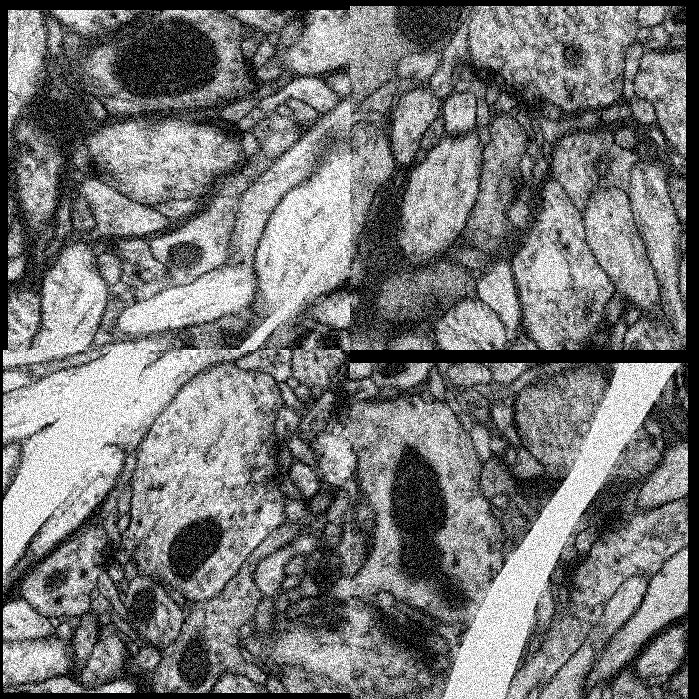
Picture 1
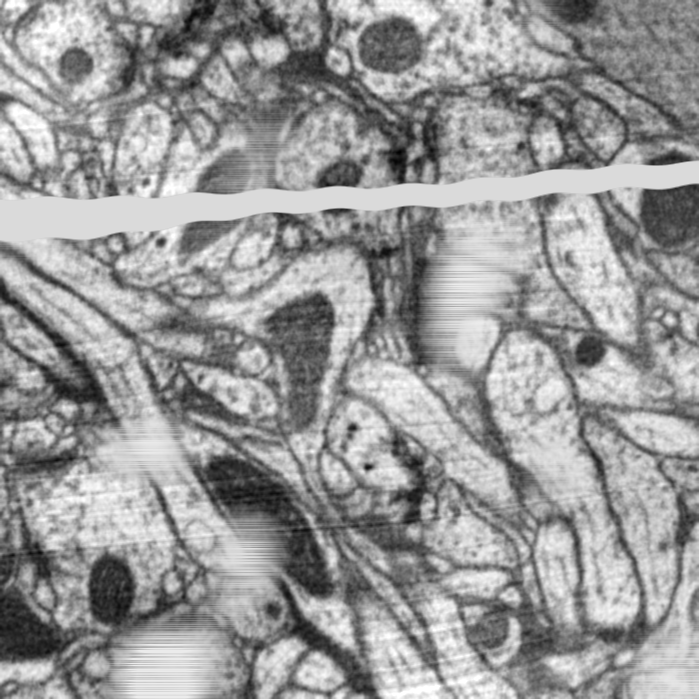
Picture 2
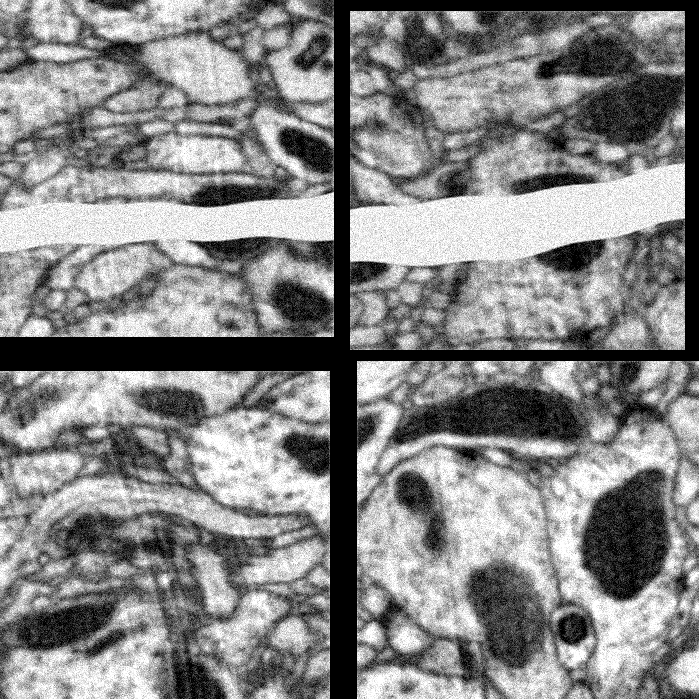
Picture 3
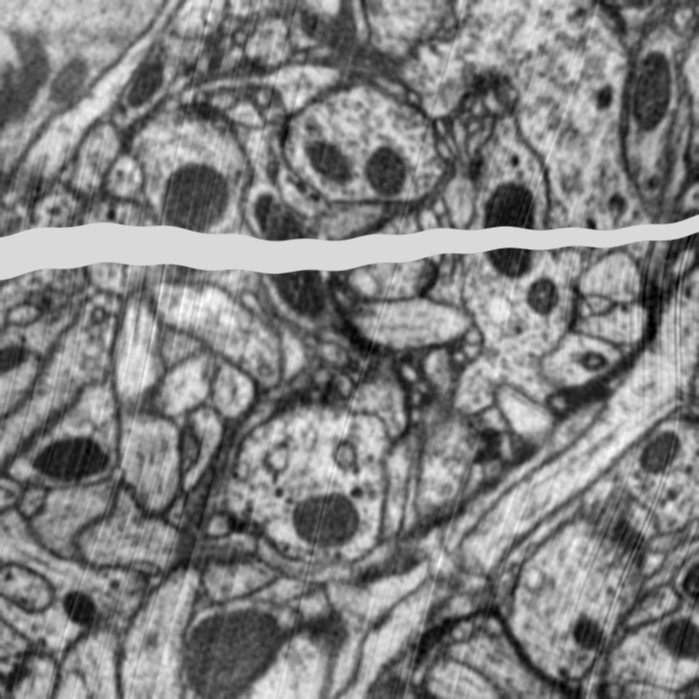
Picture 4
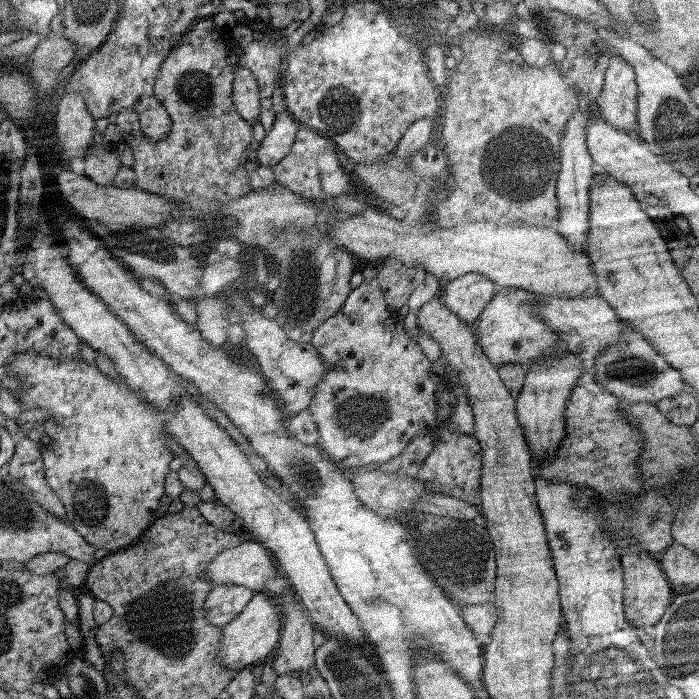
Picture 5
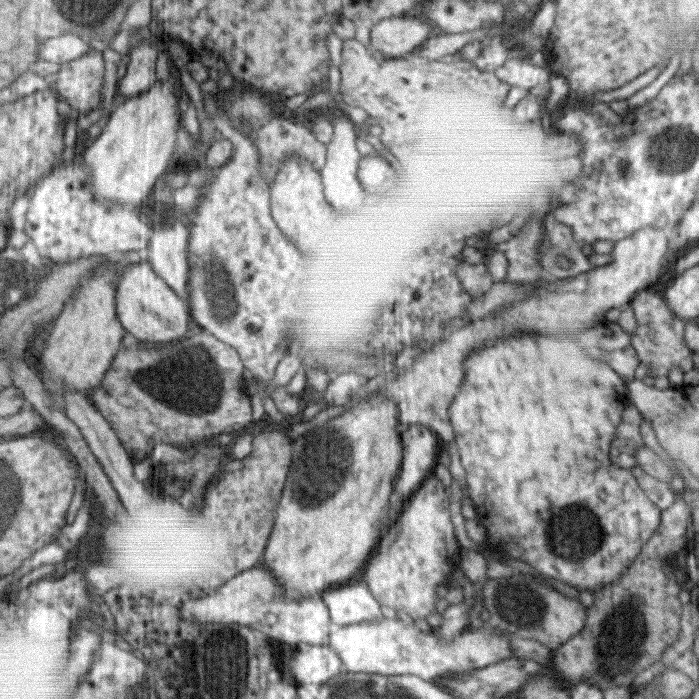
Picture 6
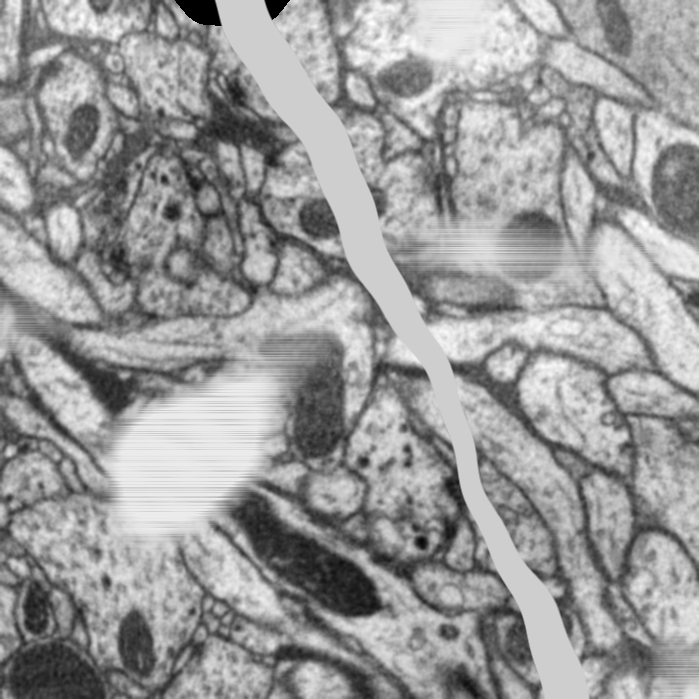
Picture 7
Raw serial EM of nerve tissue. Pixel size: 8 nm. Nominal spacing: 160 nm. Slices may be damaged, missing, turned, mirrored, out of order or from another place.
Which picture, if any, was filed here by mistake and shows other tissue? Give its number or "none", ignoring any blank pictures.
3

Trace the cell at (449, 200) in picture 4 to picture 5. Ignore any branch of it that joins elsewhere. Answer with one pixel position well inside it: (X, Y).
(246, 95)

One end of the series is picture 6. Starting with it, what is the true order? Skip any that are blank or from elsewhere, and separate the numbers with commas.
6, 1, 2, 7, 5, 4

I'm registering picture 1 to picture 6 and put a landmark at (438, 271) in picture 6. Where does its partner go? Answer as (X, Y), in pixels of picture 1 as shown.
(418, 679)

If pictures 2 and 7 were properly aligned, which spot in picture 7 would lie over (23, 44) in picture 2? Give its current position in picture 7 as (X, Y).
(42, 94)

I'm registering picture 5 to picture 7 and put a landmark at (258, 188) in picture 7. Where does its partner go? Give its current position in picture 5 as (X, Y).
(294, 71)

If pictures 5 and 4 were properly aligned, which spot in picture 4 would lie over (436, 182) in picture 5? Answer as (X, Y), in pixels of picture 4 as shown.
(277, 222)

